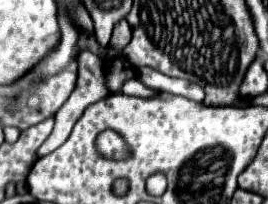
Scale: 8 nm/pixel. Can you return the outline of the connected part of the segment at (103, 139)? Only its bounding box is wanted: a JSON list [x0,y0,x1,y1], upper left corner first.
[96,129,128,159]

